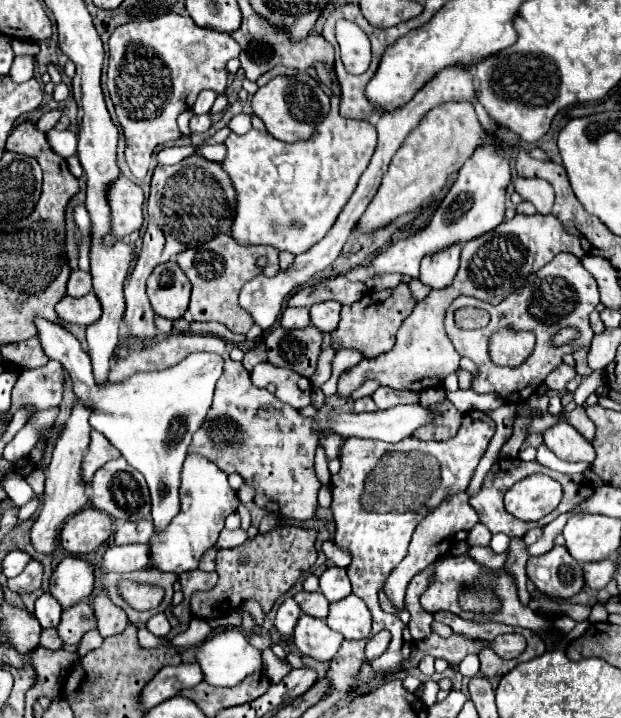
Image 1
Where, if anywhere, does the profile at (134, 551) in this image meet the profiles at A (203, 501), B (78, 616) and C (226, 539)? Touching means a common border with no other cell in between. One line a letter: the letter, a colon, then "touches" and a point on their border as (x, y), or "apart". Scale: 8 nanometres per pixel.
A: touches (149, 551)
B: apart
C: apart

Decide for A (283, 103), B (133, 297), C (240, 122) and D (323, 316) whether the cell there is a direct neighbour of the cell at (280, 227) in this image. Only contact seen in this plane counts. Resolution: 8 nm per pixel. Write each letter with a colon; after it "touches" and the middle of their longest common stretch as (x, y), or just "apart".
A: touches (312, 133)
B: touches (228, 178)
C: touches (242, 134)
D: apart

